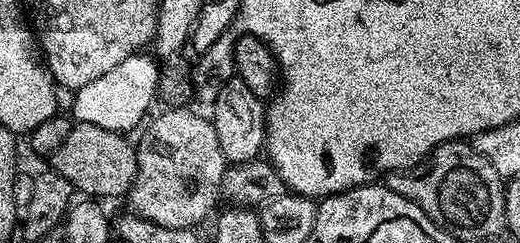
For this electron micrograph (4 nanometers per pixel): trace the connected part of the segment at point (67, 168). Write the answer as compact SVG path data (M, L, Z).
M75 124L68 139L64 139L60 147L56 147L52 164L59 174L55 174L87 198L125 198L130 192L138 170L138 150L129 139L129 136L121 132L105 130L104 127Z

